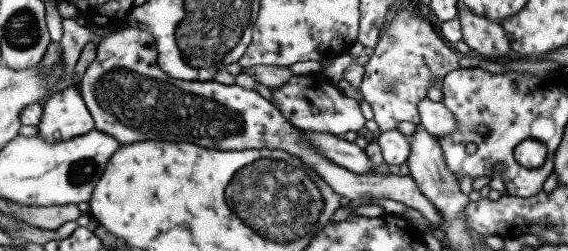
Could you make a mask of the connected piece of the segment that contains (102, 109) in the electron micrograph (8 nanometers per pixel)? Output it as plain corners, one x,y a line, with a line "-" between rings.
126,27
121,30
104,32
104,37
95,45
95,58
84,73
75,80
78,93
82,95
86,109
93,119
93,128
114,137
120,144
130,144
138,140
166,140
166,142
190,142
204,148
218,148
218,150
250,150
260,148
282,149
284,152
296,156
308,164
310,168
330,188
342,196
343,202
354,200
359,196
368,194
370,198
388,198
402,202
406,207
418,210
429,222
432,228
438,228
440,217
438,210
428,202
418,190
414,179
410,175
392,172
391,174
354,174
340,165
332,163
330,159
322,157
322,153
312,147
308,141
302,141
300,131
290,125
284,116
270,101
258,95
256,91
240,88
235,83
220,84
218,81
187,81
166,76
156,62
156,47
154,37
138,27

